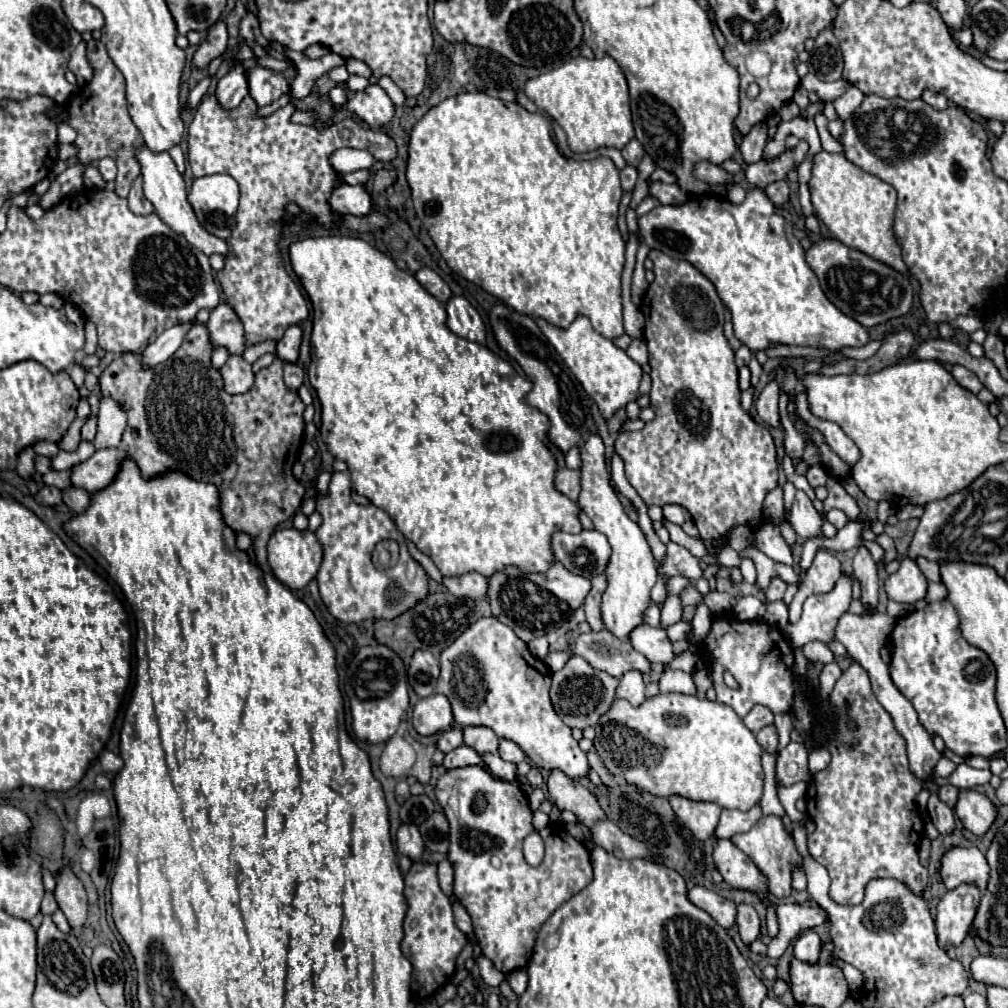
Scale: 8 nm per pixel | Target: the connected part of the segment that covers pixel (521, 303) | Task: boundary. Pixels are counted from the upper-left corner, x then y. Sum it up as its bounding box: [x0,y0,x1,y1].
[406,92,624,338]

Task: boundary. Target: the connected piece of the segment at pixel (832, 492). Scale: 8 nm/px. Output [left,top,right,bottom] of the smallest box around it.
[824,476,862,522]

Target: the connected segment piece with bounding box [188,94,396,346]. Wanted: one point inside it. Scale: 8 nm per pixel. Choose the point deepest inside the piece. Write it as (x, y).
(274, 161)

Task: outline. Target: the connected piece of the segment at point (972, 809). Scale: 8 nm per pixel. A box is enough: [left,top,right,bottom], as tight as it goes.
[956,790,996,836]

